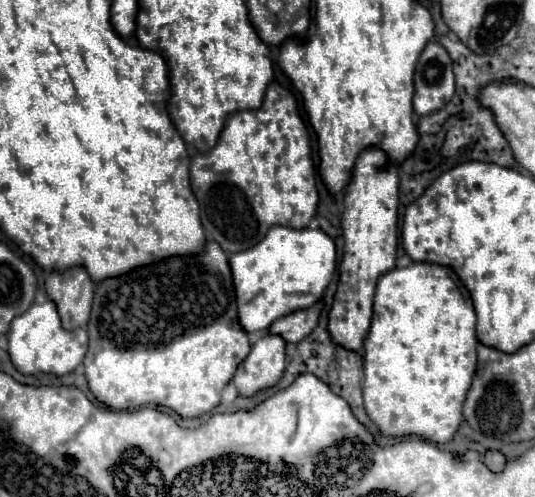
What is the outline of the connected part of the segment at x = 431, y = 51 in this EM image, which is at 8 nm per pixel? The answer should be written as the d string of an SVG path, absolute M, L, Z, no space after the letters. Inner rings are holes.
M427 43L415 67L413 111L429 115L443 109L455 93L451 59L439 43Z

